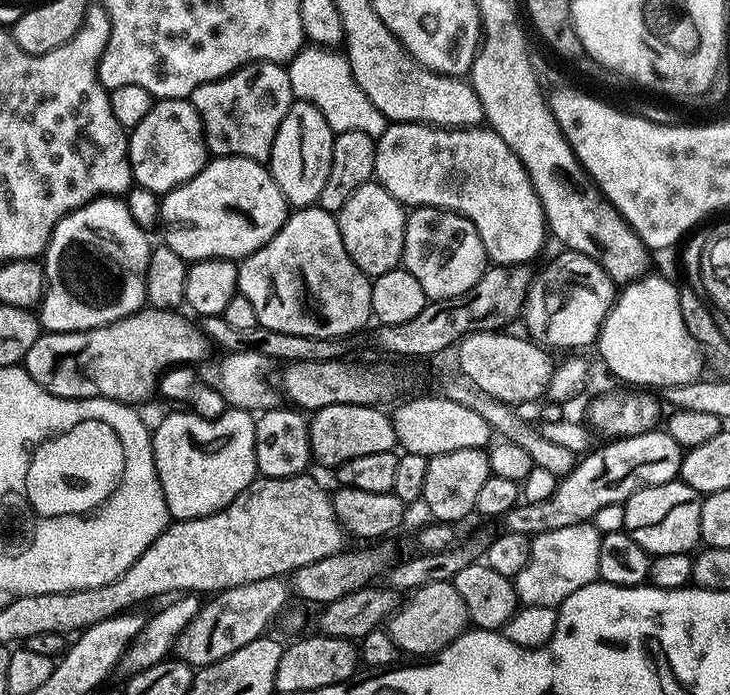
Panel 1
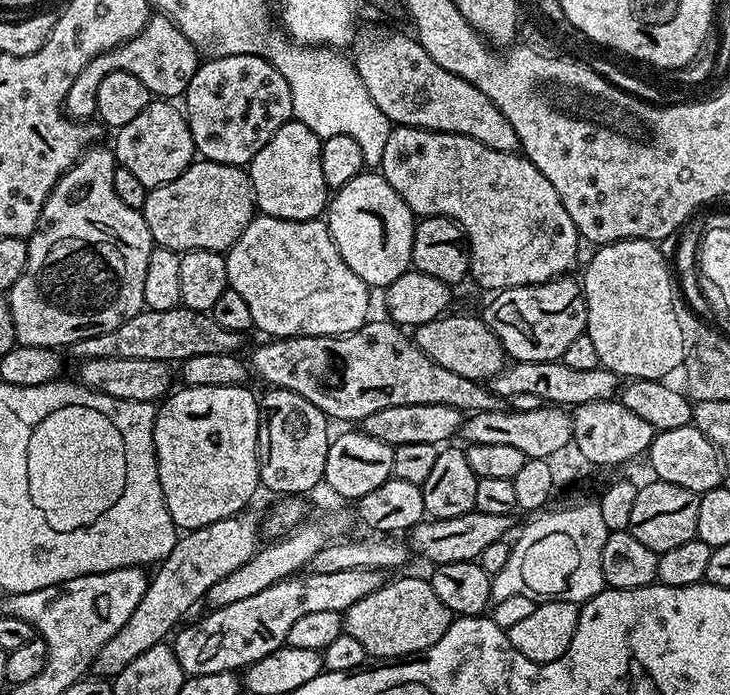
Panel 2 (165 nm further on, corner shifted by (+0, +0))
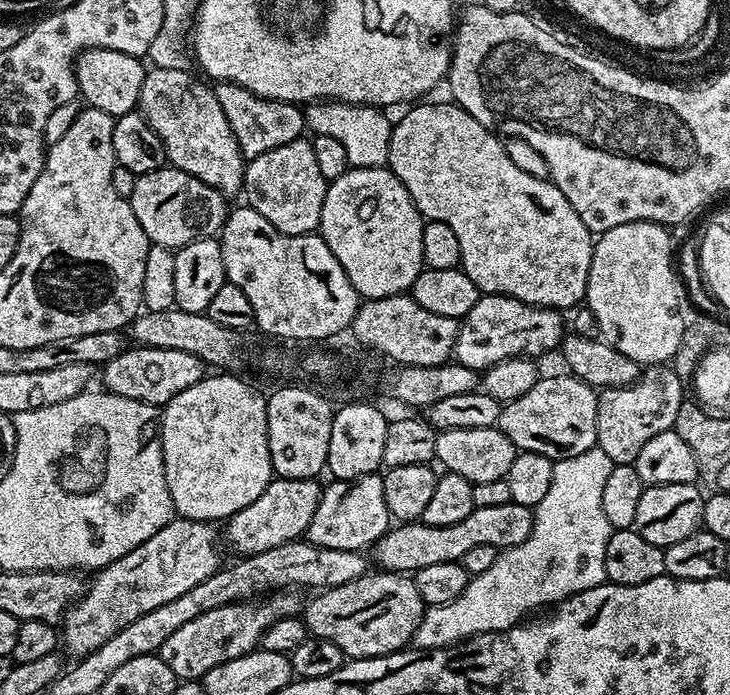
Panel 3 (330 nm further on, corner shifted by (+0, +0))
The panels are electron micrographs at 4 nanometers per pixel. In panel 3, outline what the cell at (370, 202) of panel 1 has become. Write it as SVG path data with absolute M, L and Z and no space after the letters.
M349 167L342 178L331 181L322 202L318 234L338 258L350 286L362 298L362 290L372 286L369 300L407 293L414 278L424 268L422 230L426 221L416 209L406 186L391 168Z

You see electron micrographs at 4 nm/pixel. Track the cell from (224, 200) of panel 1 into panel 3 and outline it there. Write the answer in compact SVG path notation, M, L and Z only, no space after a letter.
M171 166L137 176L130 203L149 241L173 250L207 236L215 237L230 211L229 201L214 186L206 186L206 182Z

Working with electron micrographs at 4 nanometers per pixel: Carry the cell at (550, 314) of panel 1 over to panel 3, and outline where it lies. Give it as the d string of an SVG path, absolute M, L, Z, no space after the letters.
M481 295L479 302L459 321L460 329L456 335L456 347L454 349L455 363L462 366L470 366L470 370L483 373L493 364L509 360L515 356L529 358L541 358L547 352L555 353L559 349L566 335L566 320L555 308L539 308L533 304L524 304L521 300L515 300L509 296Z

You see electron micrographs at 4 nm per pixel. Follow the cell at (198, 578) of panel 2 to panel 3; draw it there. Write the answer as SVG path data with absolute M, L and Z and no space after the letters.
M273 478L242 510L238 510L226 521L228 540L236 544L241 557L253 556L262 550L270 550L270 546L282 546L282 542L299 540L305 535L314 518L321 496L321 485L316 480L281 480Z

